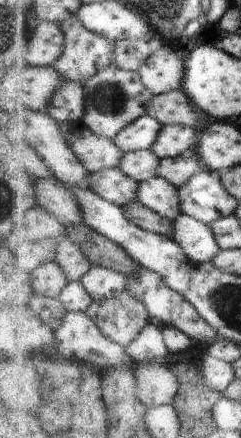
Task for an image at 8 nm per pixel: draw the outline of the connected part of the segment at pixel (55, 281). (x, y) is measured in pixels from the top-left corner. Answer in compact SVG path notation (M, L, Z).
M48 262L33 273L35 293L50 298L60 298L70 283L64 268L56 262Z

